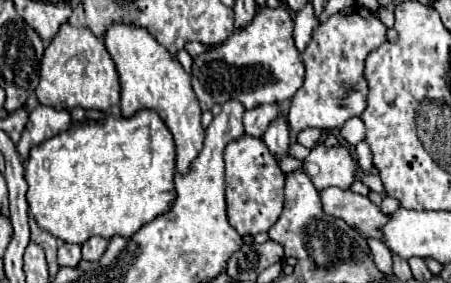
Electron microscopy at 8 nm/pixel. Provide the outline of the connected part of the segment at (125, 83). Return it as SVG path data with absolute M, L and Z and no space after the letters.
M113 22L103 34L103 42L115 60L121 80L121 112L131 116L141 108L157 110L175 138L177 148L177 172L187 172L191 162L203 148L205 130L201 128L201 108L191 90L191 78L183 70L177 58L173 58L165 46L161 46L147 28L135 24Z

